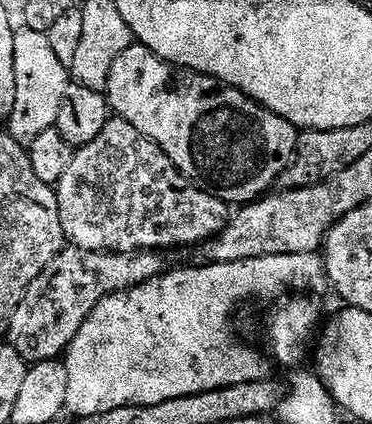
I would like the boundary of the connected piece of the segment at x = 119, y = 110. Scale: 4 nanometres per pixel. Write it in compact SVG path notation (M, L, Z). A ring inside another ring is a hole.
M138 42L115 57L115 65L111 65L109 74L107 98L116 118L126 119L152 143L158 143L165 156L183 175L230 205L244 205L262 198L272 188L269 186L280 180L297 153L299 131L286 119L271 113L266 107L260 107L252 99L246 99L242 91L226 87L210 75L174 69Z

